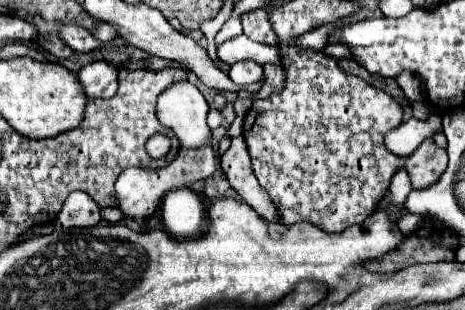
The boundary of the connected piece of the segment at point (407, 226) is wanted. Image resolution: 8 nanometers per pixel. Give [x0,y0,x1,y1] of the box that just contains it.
[398,213,424,235]

